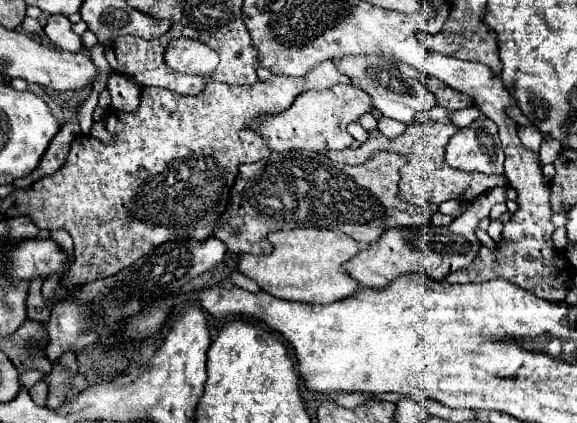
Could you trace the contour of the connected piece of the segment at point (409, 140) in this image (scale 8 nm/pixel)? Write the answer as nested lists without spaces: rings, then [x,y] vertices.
[[[443,120],[443,122],[423,122],[423,124],[411,124],[407,126],[407,130],[397,136],[397,138],[387,138],[383,136],[379,130],[369,130],[369,138],[357,148],[357,150],[341,150],[341,152],[327,152],[327,156],[335,162],[343,162],[343,164],[361,164],[365,162],[371,152],[375,150],[391,150],[391,152],[401,152],[409,158],[407,166],[403,166],[399,170],[401,180],[399,180],[399,196],[401,200],[413,204],[413,206],[421,206],[425,202],[429,204],[441,204],[445,200],[457,200],[457,202],[471,202],[475,200],[475,196],[483,194],[485,190],[491,190],[495,186],[501,186],[505,182],[503,176],[485,176],[479,172],[457,172],[453,168],[449,168],[445,164],[445,146],[449,142],[449,138],[455,134],[458,127],[451,123],[451,120]]]

